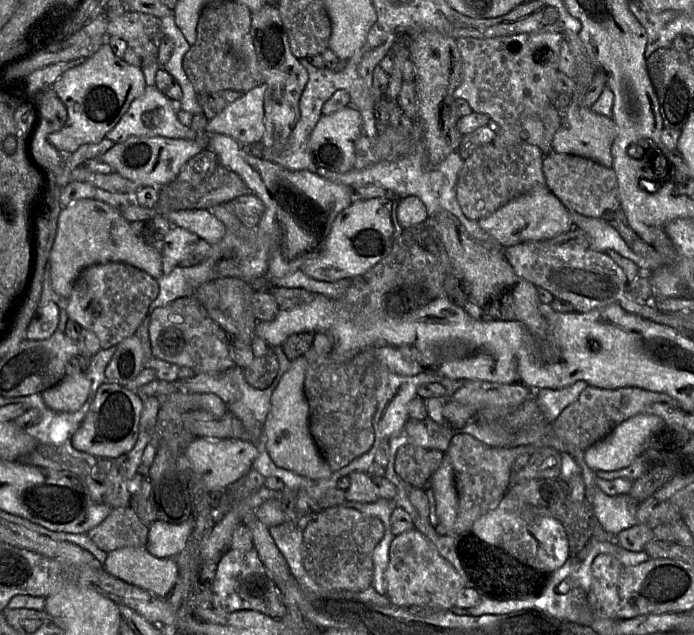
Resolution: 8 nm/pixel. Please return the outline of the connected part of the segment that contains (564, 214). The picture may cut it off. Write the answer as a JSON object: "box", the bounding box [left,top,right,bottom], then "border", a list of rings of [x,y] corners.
{"box":[478,187,574,248],"border":[[[548,187],[514,198],[494,213],[478,220],[478,223],[505,248],[529,241],[549,240],[574,228],[569,210]]]}

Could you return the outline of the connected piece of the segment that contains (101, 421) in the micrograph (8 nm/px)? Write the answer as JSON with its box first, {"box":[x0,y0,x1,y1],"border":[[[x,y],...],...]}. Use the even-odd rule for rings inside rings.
{"box":[72,381,143,457],"border":[[[106,381],[98,388],[80,427],[72,436],[72,446],[98,457],[119,457],[134,447],[142,411],[143,401],[136,392]]]}

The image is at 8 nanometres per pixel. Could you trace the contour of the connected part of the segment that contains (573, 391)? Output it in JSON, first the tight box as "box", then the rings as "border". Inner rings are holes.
{"box":[532,380,587,423],"border":[[[579,380],[571,386],[561,389],[533,390],[532,398],[536,400],[544,420],[552,423],[567,406],[578,399],[581,392],[587,387],[586,382]]]}

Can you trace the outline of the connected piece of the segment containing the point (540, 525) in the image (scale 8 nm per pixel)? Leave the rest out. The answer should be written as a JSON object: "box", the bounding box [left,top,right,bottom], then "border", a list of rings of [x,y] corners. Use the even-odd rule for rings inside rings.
{"box":[470,495,570,572],"border":[[[506,495],[496,506],[481,515],[470,531],[490,545],[504,550],[520,563],[539,571],[553,572],[570,557],[567,535],[557,519],[532,513],[524,502]]]}

